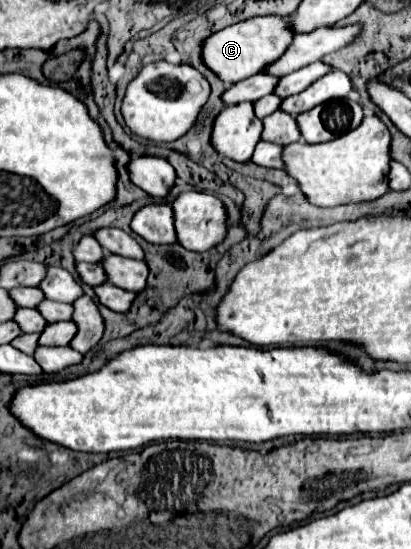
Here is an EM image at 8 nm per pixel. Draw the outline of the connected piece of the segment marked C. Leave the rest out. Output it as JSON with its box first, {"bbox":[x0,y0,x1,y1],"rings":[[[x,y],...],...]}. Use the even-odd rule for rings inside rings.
{"bbox":[201,16,293,84],"rings":[[[279,16],[249,18],[205,38],[201,46],[201,58],[203,64],[211,72],[215,72],[223,82],[233,84],[245,80],[247,76],[259,74],[267,64],[275,62],[289,48],[291,40],[293,40],[293,32],[287,24],[287,18],[279,18]]]}

